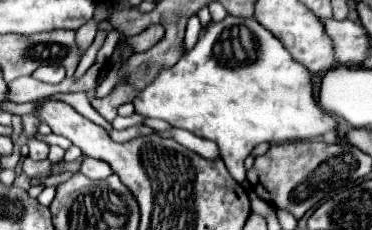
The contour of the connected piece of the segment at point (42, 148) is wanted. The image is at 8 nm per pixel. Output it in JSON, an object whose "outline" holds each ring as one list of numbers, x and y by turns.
{"outline":[[27,136,27,146,29,146,29,158,31,160,45,160,49,154,49,146,35,136]]}

